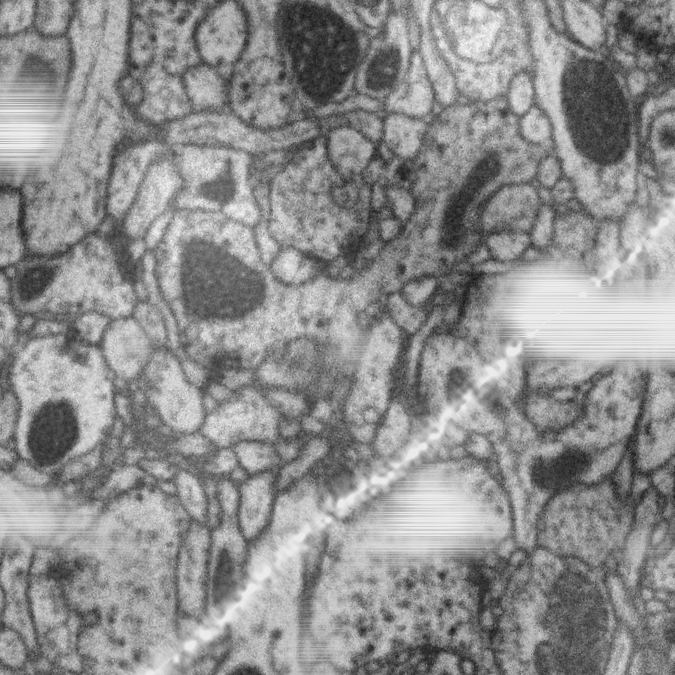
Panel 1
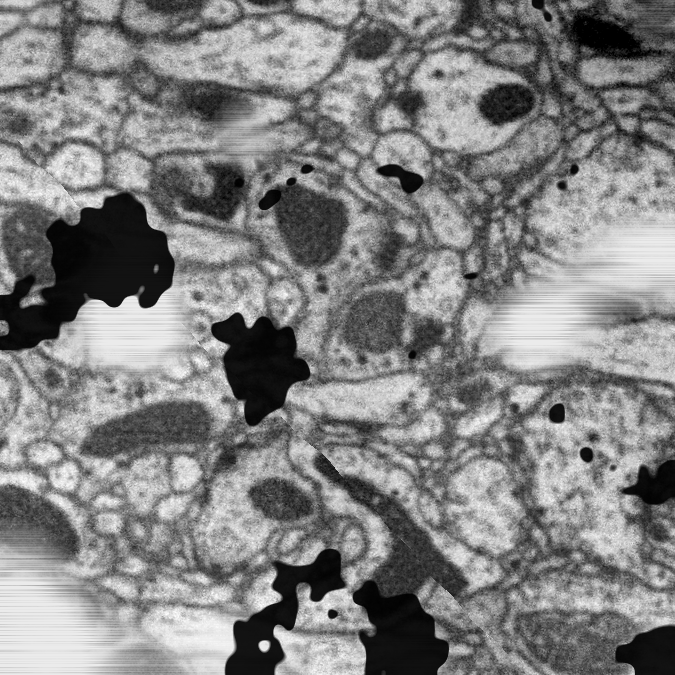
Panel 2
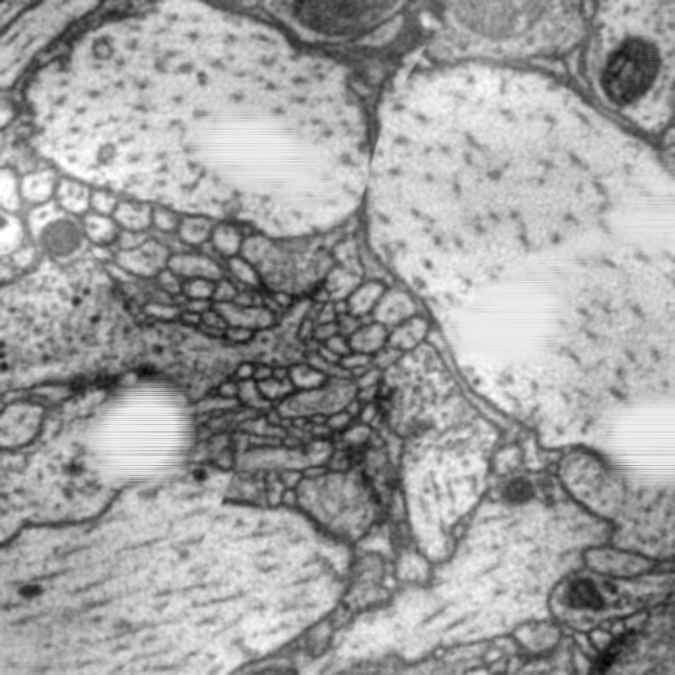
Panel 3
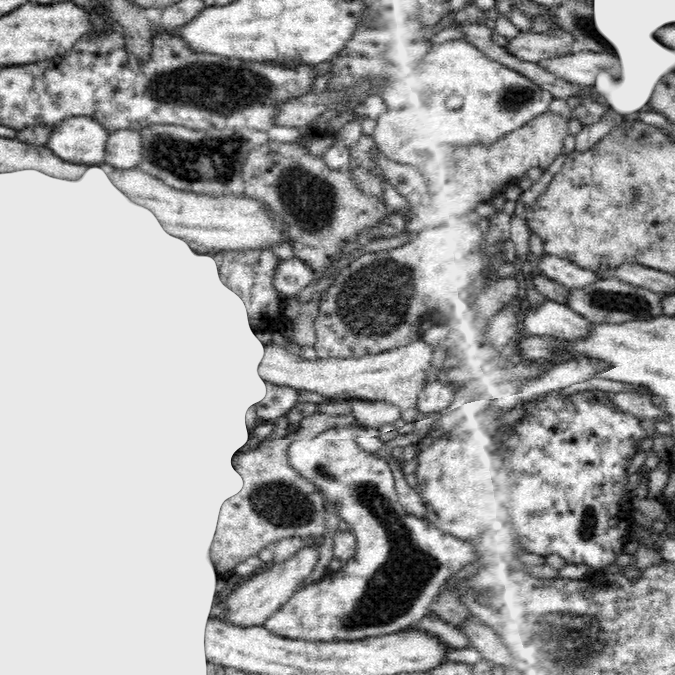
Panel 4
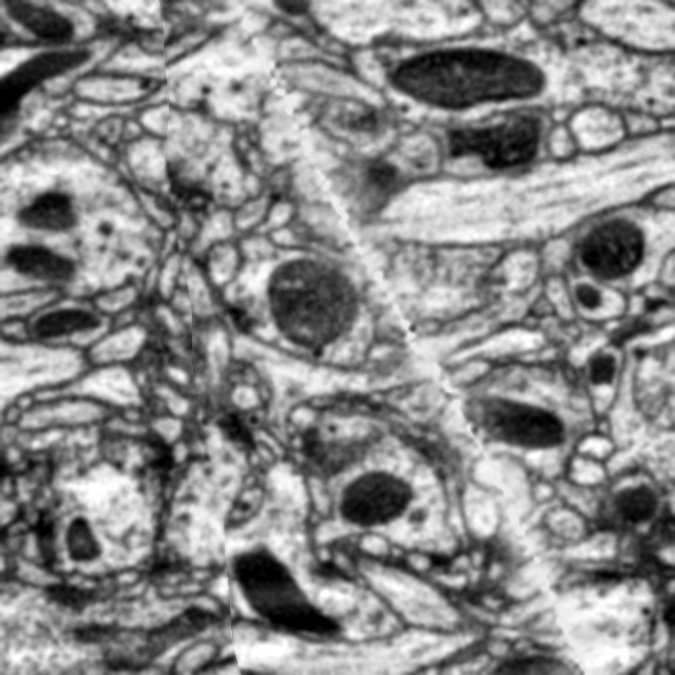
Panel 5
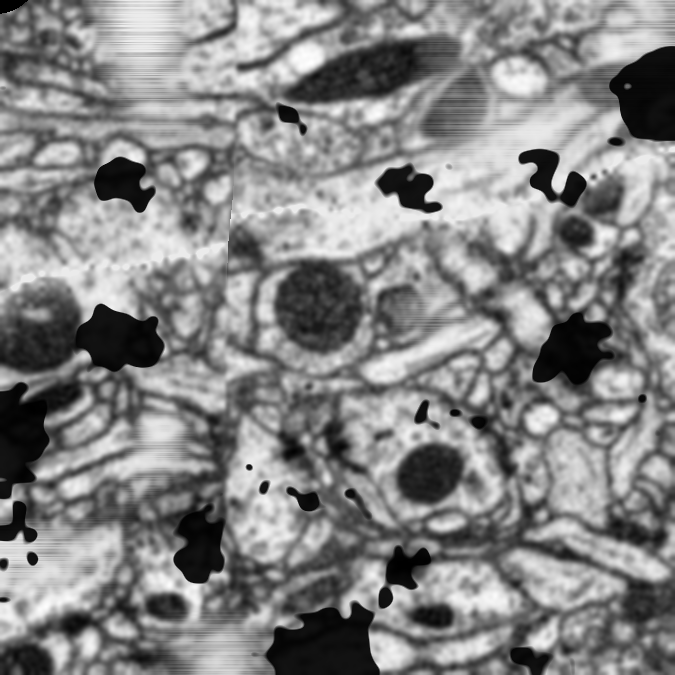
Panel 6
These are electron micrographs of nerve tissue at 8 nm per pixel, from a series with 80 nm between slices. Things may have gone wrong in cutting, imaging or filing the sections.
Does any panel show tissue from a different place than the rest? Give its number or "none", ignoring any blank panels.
3

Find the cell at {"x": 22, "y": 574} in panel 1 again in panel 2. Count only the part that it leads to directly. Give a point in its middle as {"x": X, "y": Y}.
{"x": 618, "y": 101}

